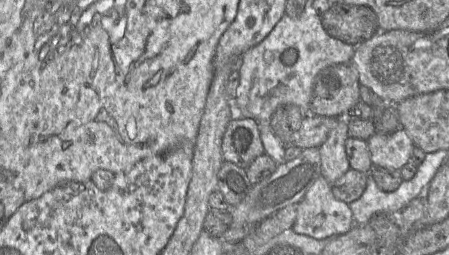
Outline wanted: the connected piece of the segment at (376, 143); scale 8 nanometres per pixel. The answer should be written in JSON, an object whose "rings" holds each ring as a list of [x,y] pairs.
{"rings":[[[402,128],[391,134],[375,133],[367,141],[373,166],[400,170],[409,162],[413,141]]]}

